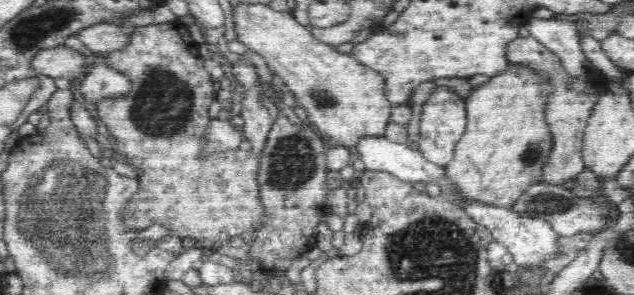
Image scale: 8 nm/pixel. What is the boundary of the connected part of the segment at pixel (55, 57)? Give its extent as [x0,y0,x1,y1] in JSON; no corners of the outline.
[33,46,90,80]

